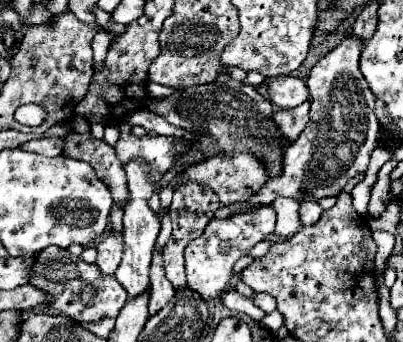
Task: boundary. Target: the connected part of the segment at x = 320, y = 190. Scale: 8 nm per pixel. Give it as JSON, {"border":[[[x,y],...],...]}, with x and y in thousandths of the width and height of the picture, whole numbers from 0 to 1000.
{"border":[[[861,105],[831,146],[821,146],[772,199],[762,228],[762,251],[772,263],[772,351],[752,392],[707,439],[697,515],[658,532],[608,602],[573,626],[667,602],[692,573],[732,579],[742,591],[787,591],[806,573],[836,573],[881,509],[911,497],[916,450],[931,439],[940,357],[926,333],[931,281],[891,205],[896,140],[896,117]]]}

